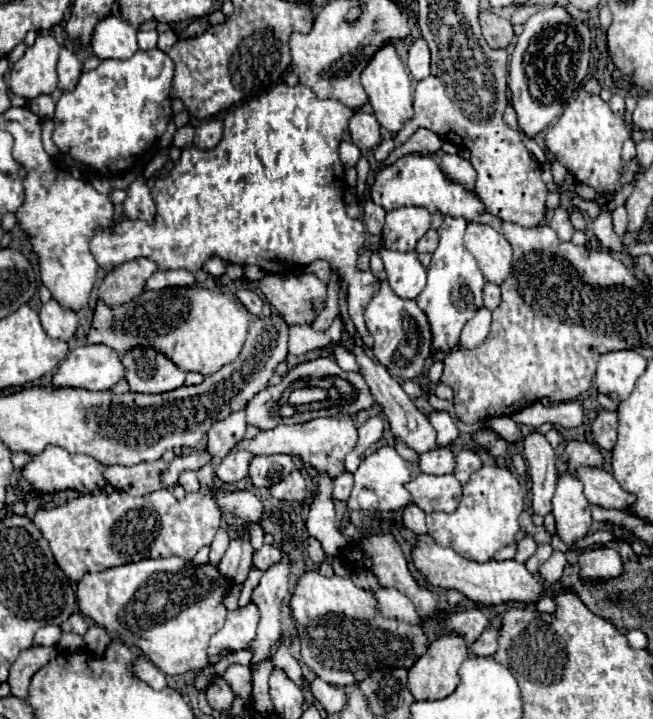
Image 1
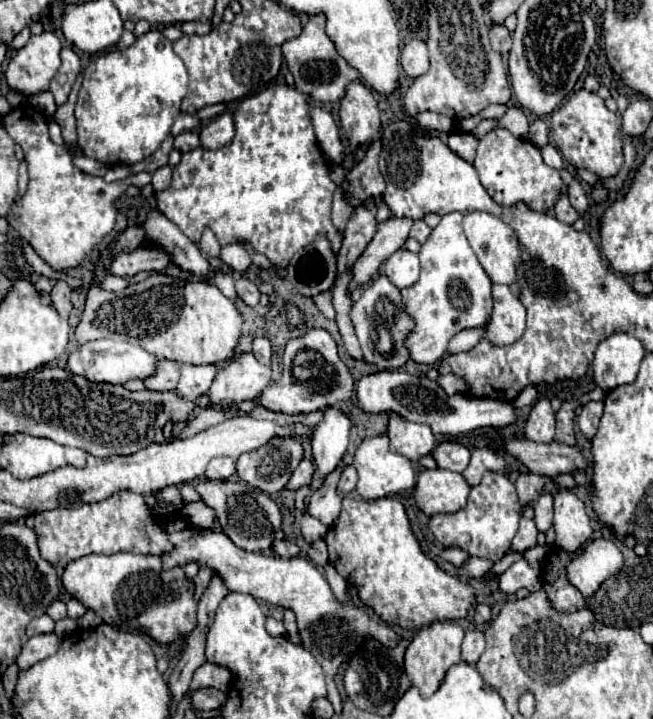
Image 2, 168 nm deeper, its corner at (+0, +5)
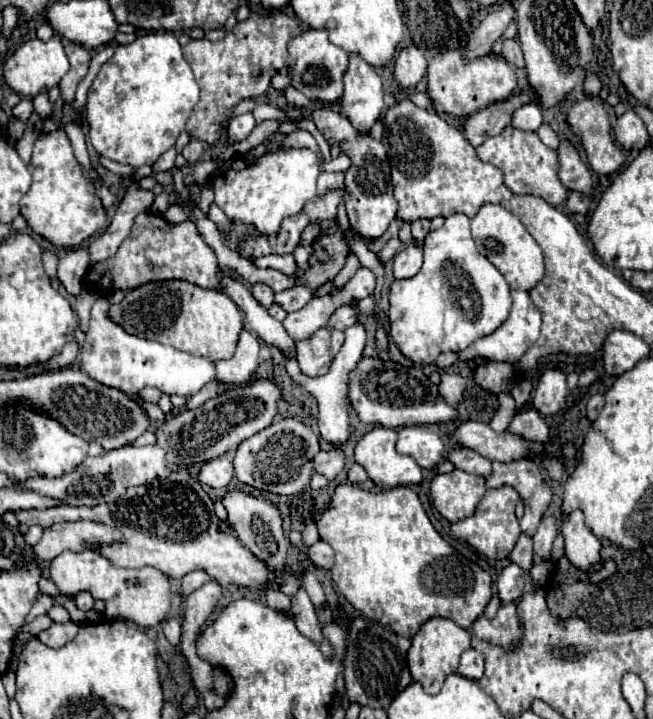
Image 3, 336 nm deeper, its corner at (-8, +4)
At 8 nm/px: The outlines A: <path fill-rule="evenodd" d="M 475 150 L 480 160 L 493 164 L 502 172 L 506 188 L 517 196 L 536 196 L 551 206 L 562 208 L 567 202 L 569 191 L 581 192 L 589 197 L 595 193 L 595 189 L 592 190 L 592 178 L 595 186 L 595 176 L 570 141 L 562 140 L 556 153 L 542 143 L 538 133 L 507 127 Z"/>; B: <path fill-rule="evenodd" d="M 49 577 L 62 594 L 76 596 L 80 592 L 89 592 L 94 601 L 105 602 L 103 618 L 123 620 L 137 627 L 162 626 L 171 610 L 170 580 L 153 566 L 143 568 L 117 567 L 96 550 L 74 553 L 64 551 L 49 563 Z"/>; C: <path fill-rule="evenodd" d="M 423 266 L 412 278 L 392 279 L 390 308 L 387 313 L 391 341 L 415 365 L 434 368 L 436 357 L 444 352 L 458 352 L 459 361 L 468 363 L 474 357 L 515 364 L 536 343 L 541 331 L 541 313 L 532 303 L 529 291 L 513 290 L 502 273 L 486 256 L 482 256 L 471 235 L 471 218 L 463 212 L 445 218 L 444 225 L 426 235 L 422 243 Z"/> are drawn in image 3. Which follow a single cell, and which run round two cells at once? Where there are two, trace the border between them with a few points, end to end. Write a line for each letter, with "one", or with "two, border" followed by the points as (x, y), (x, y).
A: two, border (557, 153), (557, 175), (559, 181), (568, 191)
B: one
C: two, border (511, 289), (509, 292), (511, 304), (507, 318), (490, 333), (475, 339), (459, 353)

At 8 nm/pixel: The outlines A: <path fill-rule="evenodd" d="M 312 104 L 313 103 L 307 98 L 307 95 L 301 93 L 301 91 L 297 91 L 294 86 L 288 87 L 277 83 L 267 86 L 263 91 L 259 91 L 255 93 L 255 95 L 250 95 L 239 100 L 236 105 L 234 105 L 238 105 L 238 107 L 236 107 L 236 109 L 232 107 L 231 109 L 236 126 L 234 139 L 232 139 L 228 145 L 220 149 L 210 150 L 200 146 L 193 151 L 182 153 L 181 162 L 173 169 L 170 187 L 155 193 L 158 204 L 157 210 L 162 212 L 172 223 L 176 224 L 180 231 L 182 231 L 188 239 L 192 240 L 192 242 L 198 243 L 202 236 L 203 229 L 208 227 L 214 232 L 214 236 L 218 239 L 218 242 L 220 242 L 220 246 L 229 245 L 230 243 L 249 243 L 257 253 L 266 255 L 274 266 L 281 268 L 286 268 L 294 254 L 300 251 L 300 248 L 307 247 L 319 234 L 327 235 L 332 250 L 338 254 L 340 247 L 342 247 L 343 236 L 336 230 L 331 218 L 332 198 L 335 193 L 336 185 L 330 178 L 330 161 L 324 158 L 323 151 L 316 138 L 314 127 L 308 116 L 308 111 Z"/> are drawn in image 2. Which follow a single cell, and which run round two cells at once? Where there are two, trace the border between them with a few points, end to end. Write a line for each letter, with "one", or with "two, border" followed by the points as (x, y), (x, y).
A: one

